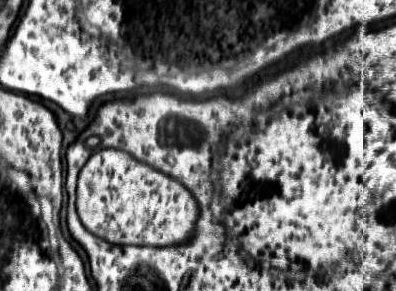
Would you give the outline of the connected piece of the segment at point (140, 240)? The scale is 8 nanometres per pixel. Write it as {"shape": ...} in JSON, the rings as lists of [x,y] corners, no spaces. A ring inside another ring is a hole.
{"shape":[[[107,148],[95,152],[79,172],[77,214],[91,234],[111,244],[171,246],[193,236],[199,210],[191,192],[177,180],[137,162],[127,152]]]}

